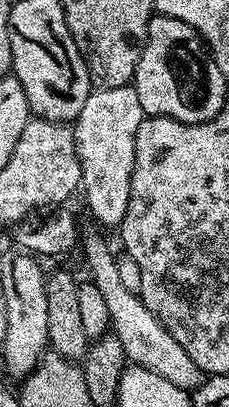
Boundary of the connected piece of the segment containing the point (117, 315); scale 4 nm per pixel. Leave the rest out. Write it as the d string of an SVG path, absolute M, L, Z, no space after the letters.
M108 279L108 281L95 281L95 286L105 300L106 309L110 313L111 332L122 343L127 360L131 364L146 367L163 378L169 379L178 387L194 390L204 381L205 374L191 359L190 355L179 346L174 335L162 327L161 321L144 305L144 301L137 294L131 293L124 286L122 279Z

